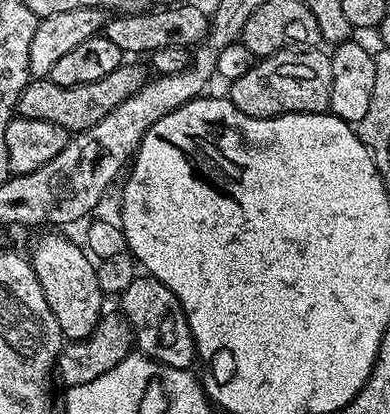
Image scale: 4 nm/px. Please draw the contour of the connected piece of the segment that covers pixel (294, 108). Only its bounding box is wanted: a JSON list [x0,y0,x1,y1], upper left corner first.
[227,49,331,118]

